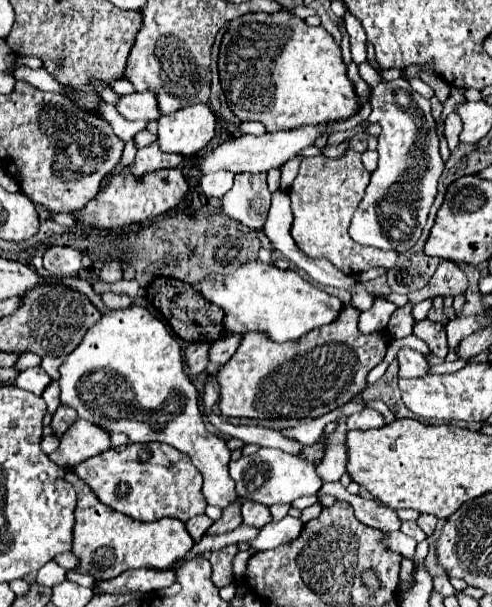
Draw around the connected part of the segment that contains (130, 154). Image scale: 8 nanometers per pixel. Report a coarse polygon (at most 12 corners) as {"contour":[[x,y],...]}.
{"contour":[[128,141],[120,157],[118,167],[114,167],[104,179],[100,190],[104,190],[109,177],[122,173],[136,155],[134,141]]}

